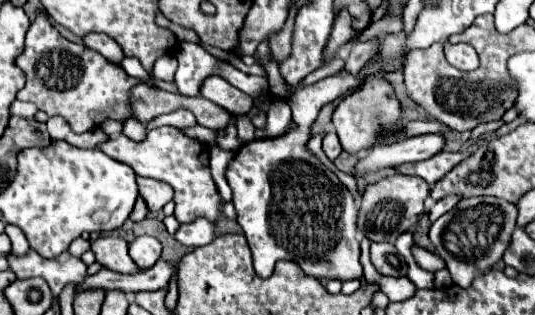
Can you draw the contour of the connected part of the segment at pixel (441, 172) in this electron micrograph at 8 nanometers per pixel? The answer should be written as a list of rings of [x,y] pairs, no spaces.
[[[487,140],[479,141],[472,145],[465,152],[447,152],[441,151],[430,159],[416,162],[407,163],[405,166],[401,166],[401,174],[417,174],[421,176],[429,186],[433,186],[437,180],[441,180],[451,168],[454,168],[458,163],[474,153],[483,143],[487,143]]]

